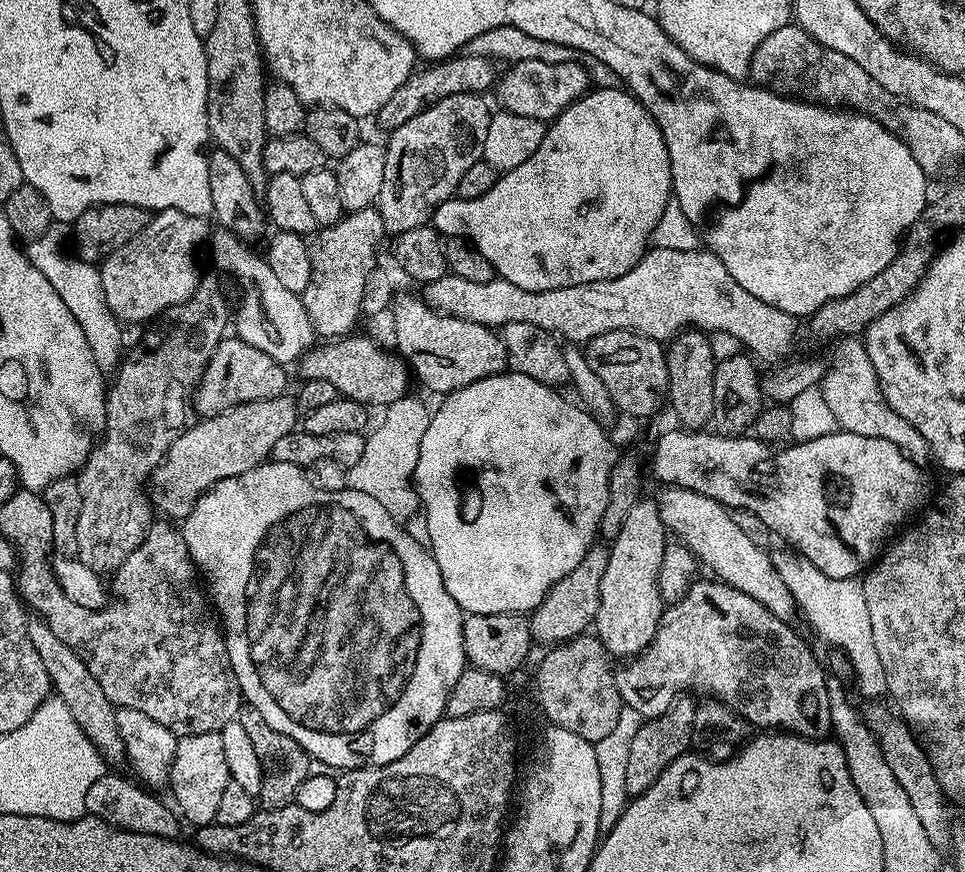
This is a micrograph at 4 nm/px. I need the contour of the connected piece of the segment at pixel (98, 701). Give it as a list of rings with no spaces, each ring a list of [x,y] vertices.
[[[32,618],[28,621],[28,633],[30,642],[34,642],[34,650],[38,650],[38,658],[42,658],[42,666],[46,666],[46,674],[52,680],[52,692],[59,696],[62,702],[66,702],[66,710],[74,717],[74,722],[82,726],[82,734],[94,742],[94,750],[104,759],[105,765],[123,765],[126,761],[126,746],[122,746],[122,736],[118,734],[118,722],[116,721],[116,708],[102,694],[102,686],[94,679],[94,674],[86,670],[86,662],[78,658],[78,654],[46,622],[39,618]]]

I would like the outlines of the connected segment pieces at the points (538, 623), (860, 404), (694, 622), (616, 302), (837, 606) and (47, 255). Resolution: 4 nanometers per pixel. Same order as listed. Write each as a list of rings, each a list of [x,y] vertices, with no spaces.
[[[592,547],[586,558],[582,558],[582,562],[578,562],[578,566],[574,566],[574,570],[570,570],[566,578],[557,582],[546,594],[546,598],[542,598],[542,602],[532,609],[528,625],[532,631],[532,639],[537,645],[565,644],[575,636],[585,635],[595,625],[600,601],[600,583],[602,574],[606,574],[607,561],[608,554],[603,547]]]
[[[846,336],[835,341],[836,349],[833,350],[832,365],[827,365],[824,379],[820,381],[818,389],[821,397],[830,406],[830,411],[837,420],[838,429],[850,434],[865,435],[867,438],[882,438],[892,442],[913,461],[916,465],[924,466],[929,463],[930,449],[926,438],[902,418],[886,402],[880,389],[878,374],[874,374],[874,366],[864,349],[863,339],[855,336]]]
[[[707,578],[697,579],[685,596],[683,596],[677,604],[669,604],[665,607],[664,617],[660,619],[660,625],[656,631],[656,636],[650,642],[650,646],[641,652],[639,656],[633,656],[625,659],[624,664],[615,669],[616,685],[618,686],[618,694],[620,695],[623,706],[633,707],[634,710],[643,716],[644,720],[658,718],[664,714],[671,704],[681,695],[682,690],[692,690],[688,688],[697,688],[698,691],[704,692],[705,697],[715,698],[721,704],[727,704],[740,715],[749,724],[760,730],[779,730],[784,734],[799,736],[805,740],[823,740],[832,732],[831,716],[830,716],[830,698],[828,697],[829,681],[824,680],[824,672],[820,669],[820,664],[816,661],[807,644],[795,632],[793,625],[786,621],[780,621],[766,608],[761,602],[750,598],[749,594],[744,594],[738,589],[732,588],[723,582],[717,582],[715,579]]]
[[[655,246],[649,247],[638,262],[638,266],[634,266],[634,270],[602,282],[586,282],[558,290],[535,292],[522,290],[522,286],[514,286],[499,278],[494,278],[490,282],[469,282],[467,278],[449,274],[423,285],[422,299],[434,311],[444,316],[457,316],[466,322],[478,322],[493,330],[503,329],[504,325],[510,322],[530,322],[534,326],[542,326],[542,330],[568,342],[587,342],[598,334],[614,330],[640,332],[652,340],[661,342],[671,341],[672,337],[685,328],[698,328],[701,332],[709,334],[725,332],[734,334],[734,338],[738,338],[740,345],[757,361],[772,360],[771,362],[787,357],[784,355],[791,350],[792,343],[796,340],[796,324],[798,324],[797,317],[786,314],[742,290],[742,286],[738,286],[738,282],[730,278],[730,270],[722,266],[722,262],[714,253],[707,250],[692,252],[668,250]]]
[[[786,546],[779,547],[769,551],[771,562],[795,598],[801,617],[804,616],[820,639],[846,652],[854,678],[860,675],[860,668],[868,668],[867,699],[874,700],[880,694],[882,696],[887,691],[886,674],[879,660],[878,650],[875,649],[874,630],[871,629],[863,581],[857,577],[830,578],[801,553]]]
[[[53,222],[46,230],[46,234],[42,234],[42,238],[27,241],[26,251],[28,259],[34,266],[38,266],[38,271],[46,277],[46,282],[54,286],[58,298],[66,302],[66,310],[70,310],[78,326],[82,326],[82,334],[86,334],[86,342],[90,342],[90,354],[94,354],[94,362],[98,362],[100,371],[105,374],[115,373],[125,351],[123,332],[125,329],[108,308],[102,290],[99,267],[81,260],[70,251],[69,225],[64,222]]]

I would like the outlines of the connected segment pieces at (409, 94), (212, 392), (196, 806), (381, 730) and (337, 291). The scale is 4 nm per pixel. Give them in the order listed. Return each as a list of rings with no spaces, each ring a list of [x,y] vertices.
[[[457,54],[431,66],[424,66],[428,68],[421,67],[413,71],[412,76],[406,78],[406,82],[398,86],[398,90],[394,90],[394,94],[390,94],[390,99],[381,106],[379,112],[375,113],[374,120],[377,120],[385,130],[391,130],[402,126],[402,122],[414,118],[414,114],[426,110],[434,102],[442,102],[442,98],[450,98],[450,94],[487,93],[487,88],[489,91],[498,80],[495,66],[497,65],[486,57]]]
[[[225,338],[214,350],[199,384],[194,388],[194,412],[197,417],[217,416],[239,404],[285,395],[288,376],[285,365],[270,354],[262,354],[239,338]]]
[[[219,732],[190,734],[177,739],[167,787],[172,788],[172,796],[177,804],[175,807],[187,823],[188,820],[192,826],[213,823],[229,779],[226,750],[222,750],[222,738]]]
[[[269,459],[246,474],[218,482],[209,492],[199,496],[182,522],[182,531],[190,558],[210,593],[218,616],[220,611],[230,666],[234,666],[241,697],[252,704],[264,721],[274,726],[274,730],[294,738],[313,761],[321,760],[329,764],[324,765],[329,769],[336,768],[332,770],[377,768],[389,764],[402,758],[402,754],[406,754],[406,750],[410,750],[410,746],[414,746],[414,742],[418,742],[418,738],[426,735],[444,716],[450,690],[454,690],[454,682],[458,682],[466,667],[462,642],[465,613],[458,602],[450,598],[431,551],[414,537],[407,536],[405,529],[390,518],[374,498],[350,487],[337,492],[318,490],[309,482],[305,469],[290,462]]]
[[[375,207],[363,208],[362,210],[358,210],[357,212],[349,212],[347,214],[341,215],[340,220],[338,222],[334,222],[333,224],[329,224],[327,226],[321,227],[319,231],[315,233],[311,237],[310,240],[310,266],[312,269],[310,270],[310,286],[306,286],[306,290],[302,294],[302,299],[304,305],[306,306],[306,314],[310,318],[310,322],[312,323],[313,333],[317,337],[320,338],[343,338],[349,333],[353,331],[352,328],[356,324],[356,319],[361,319],[362,313],[360,310],[360,306],[362,304],[362,293],[364,291],[364,287],[366,286],[366,278],[370,278],[370,274],[374,269],[378,267],[378,260],[376,260],[376,247],[380,244],[380,239],[385,239],[386,233],[384,231],[384,223],[382,222],[382,218],[380,217],[379,211]]]

